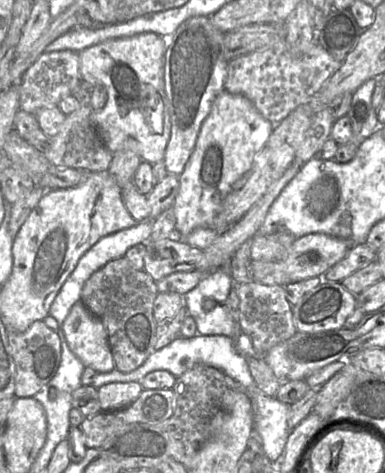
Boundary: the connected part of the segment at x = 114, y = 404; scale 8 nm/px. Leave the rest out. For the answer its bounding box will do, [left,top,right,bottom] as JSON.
[98,382,142,411]

